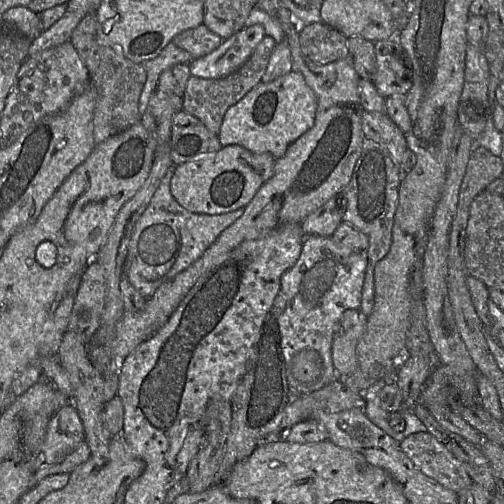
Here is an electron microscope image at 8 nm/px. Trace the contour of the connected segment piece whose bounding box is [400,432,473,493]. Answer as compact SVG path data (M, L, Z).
M429 432L408 436L400 448L424 475L449 490L458 493L473 483L463 463Z

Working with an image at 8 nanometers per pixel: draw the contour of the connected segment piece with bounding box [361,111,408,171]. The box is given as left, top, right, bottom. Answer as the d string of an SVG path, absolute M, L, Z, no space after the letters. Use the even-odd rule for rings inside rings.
M362 111L361 125L365 137L386 148L401 171L404 152L408 148L405 133L384 113Z

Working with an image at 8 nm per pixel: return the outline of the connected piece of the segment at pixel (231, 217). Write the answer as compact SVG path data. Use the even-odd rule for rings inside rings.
M172 166L155 191L149 205L138 219L128 247L124 275L135 289L147 296L199 259L218 236L240 218L244 208L217 215L199 214L182 207L172 196Z

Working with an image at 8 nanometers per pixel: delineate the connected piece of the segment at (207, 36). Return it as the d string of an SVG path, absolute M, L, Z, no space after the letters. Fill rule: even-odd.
M201 24L180 32L171 41L179 48L187 51L193 59L197 59L217 49L223 40L225 39Z

